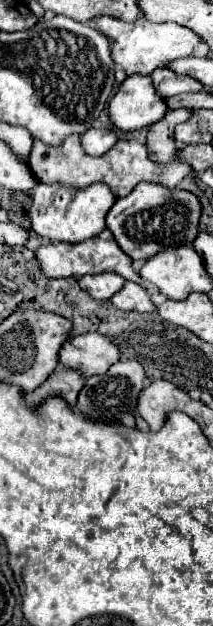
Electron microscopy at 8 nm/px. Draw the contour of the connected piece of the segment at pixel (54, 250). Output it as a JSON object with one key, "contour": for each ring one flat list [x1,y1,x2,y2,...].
{"contour":[[103,230,101,234,81,242,81,244,43,244,35,250,35,258,39,262,39,268,47,278,69,278,69,276,85,276,85,274,101,274,101,272,117,272,125,280,141,284,141,276,131,268,131,260,121,252,117,246,111,230]]}

